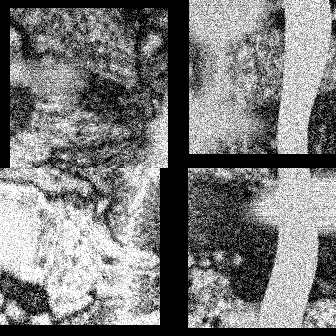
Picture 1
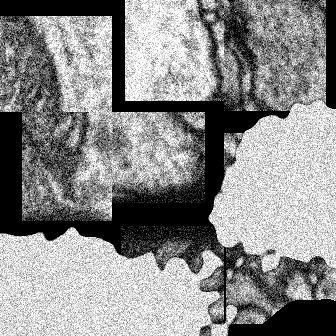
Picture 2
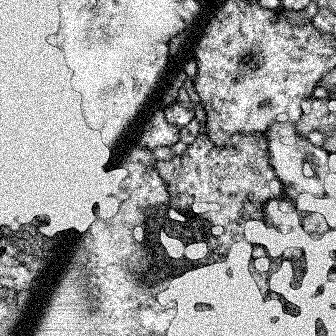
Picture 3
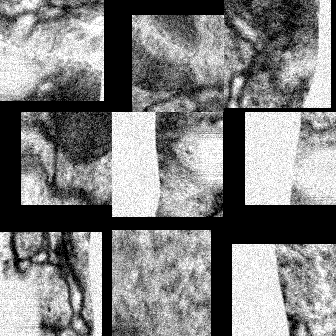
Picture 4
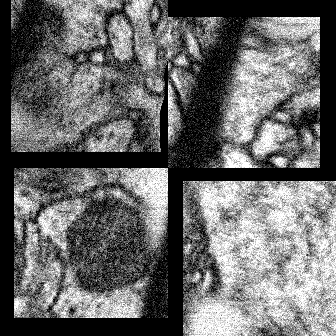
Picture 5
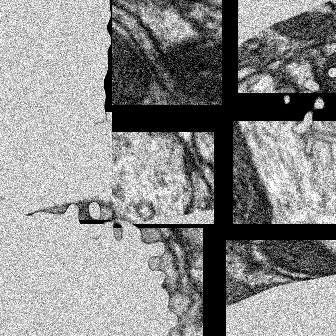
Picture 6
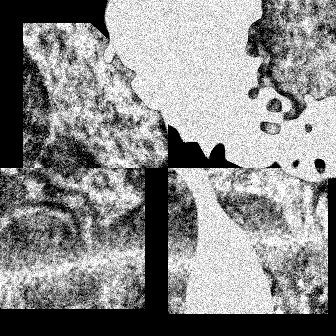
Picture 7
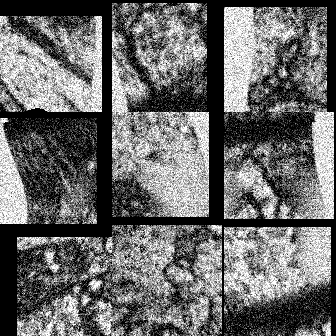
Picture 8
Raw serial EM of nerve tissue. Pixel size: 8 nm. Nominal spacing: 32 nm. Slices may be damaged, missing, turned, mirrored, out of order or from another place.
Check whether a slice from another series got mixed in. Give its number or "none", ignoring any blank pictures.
1

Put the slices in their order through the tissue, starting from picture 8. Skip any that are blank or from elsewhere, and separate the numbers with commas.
8, 6, 7, 4, 2, 5, 3

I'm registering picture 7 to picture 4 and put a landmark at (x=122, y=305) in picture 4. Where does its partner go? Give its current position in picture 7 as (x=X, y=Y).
(x=62, y=128)

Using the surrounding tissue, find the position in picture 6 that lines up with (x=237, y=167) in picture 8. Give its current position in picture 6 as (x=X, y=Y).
(x=294, y=56)

